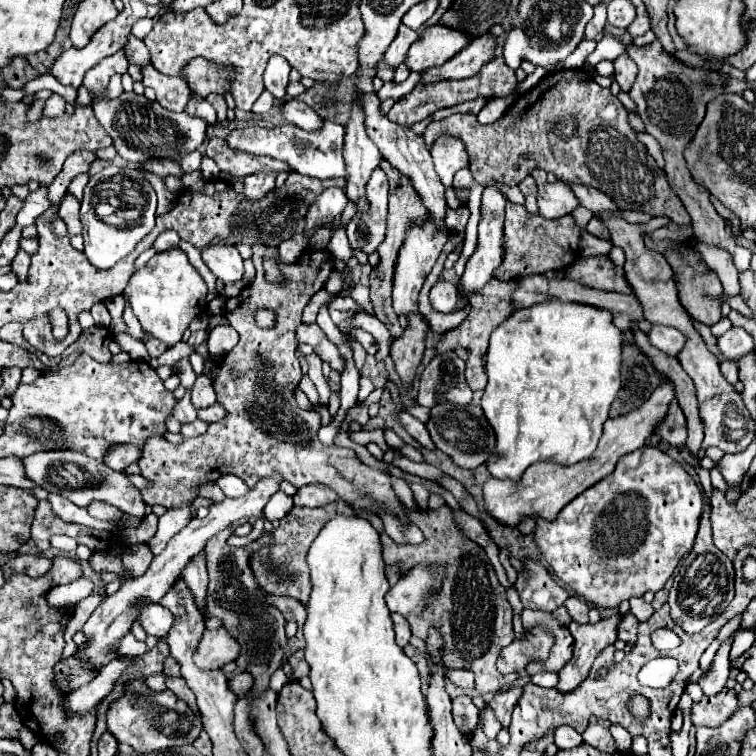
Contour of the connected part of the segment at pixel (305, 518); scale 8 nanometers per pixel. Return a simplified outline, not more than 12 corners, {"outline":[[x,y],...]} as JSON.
{"outline":[[342,498],[296,507],[252,560],[262,590],[308,602],[306,552]]}

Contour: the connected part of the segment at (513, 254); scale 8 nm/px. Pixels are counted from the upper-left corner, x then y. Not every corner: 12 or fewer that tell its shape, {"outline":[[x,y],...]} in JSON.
{"outline":[[506,200],[498,280],[578,258],[572,214],[546,220]]}

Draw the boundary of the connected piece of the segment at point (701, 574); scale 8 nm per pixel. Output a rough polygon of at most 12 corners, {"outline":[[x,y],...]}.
{"outline":[[710,498],[674,572],[672,620],[696,634],[734,596],[732,560],[712,544]]}

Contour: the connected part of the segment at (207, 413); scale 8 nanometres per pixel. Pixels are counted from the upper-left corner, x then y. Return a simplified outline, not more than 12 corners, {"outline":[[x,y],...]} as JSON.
{"outline":[[222,404],[198,410],[198,418],[220,422],[226,418]]}

